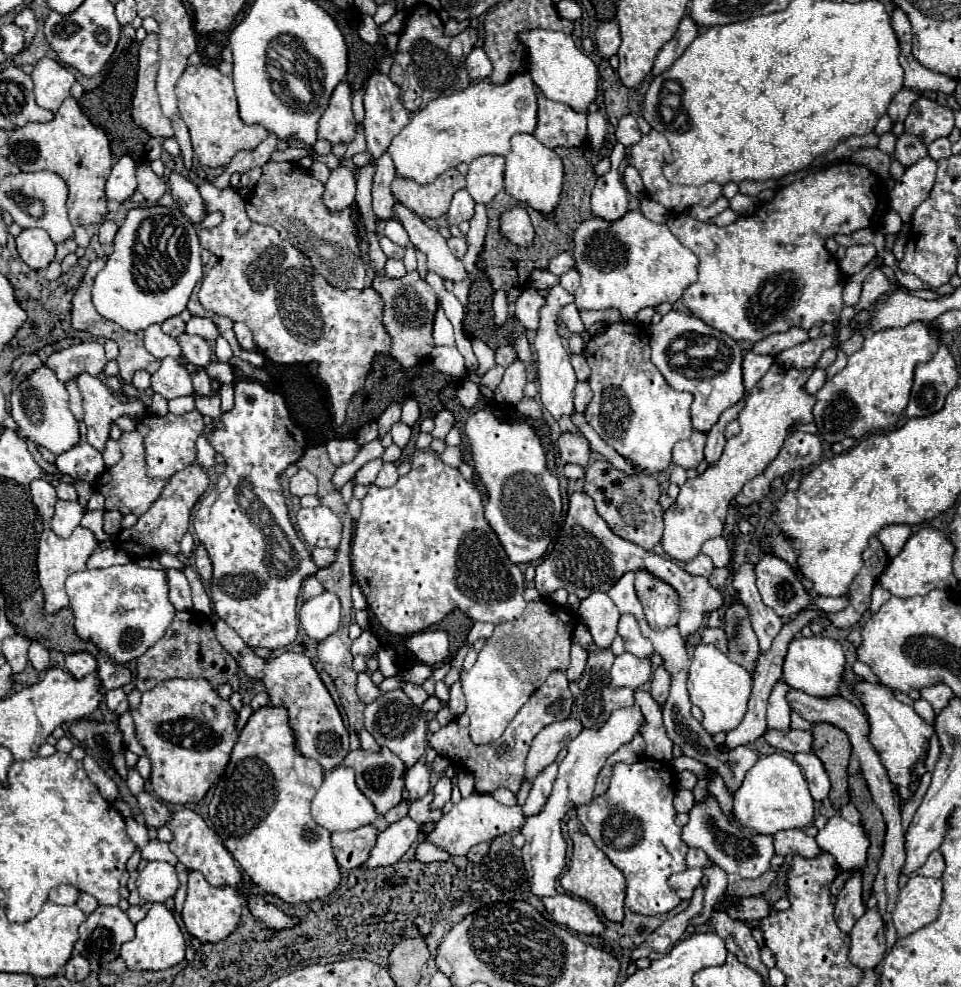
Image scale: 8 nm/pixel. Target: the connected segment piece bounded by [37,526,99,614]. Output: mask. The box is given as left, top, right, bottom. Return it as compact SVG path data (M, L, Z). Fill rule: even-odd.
M77 526L69 538L59 538L51 528L45 528L39 538L39 552L37 552L37 570L39 570L39 584L45 594L45 610L55 614L69 606L69 596L65 592L65 580L69 574L87 568L89 556L97 550L99 542L95 534L83 526Z

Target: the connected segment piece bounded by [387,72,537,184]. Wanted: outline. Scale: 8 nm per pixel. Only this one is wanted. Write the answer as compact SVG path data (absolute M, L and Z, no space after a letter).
M527 72L515 74L507 84L493 84L489 80L481 80L471 84L469 88L455 92L451 96L439 96L431 100L425 108L421 108L411 122L393 138L393 142L387 148L387 154L391 156L397 176L413 180L417 184L431 184L437 176L447 172L449 168L459 166L461 162L471 162L477 156L483 154L499 154L507 156L511 148L511 136L515 134L533 134L537 124L537 98L533 90L533 80Z

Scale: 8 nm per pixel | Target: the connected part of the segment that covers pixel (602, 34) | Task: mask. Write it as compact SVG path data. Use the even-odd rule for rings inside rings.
M603 22L595 32L595 44L601 58L611 58L621 46L619 26L615 22Z

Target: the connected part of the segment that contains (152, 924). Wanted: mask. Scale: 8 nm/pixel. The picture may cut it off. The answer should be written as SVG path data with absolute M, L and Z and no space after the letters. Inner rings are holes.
M153 904L147 916L137 924L137 934L131 942L121 946L121 958L129 970L165 970L179 964L185 958L185 938L179 930L175 916L165 904Z

